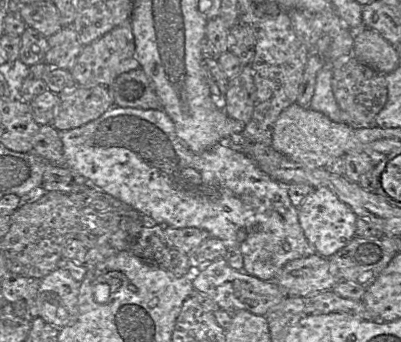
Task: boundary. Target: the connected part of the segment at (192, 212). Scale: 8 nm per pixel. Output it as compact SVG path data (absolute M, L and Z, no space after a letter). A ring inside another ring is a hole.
M113 105L97 119L77 128L59 132L59 138L63 145L64 166L83 176L93 187L130 205L158 225L174 228L196 227L204 229L211 237L220 239L227 248L238 248L243 255L243 271L251 276L263 281L275 281L286 263L315 253L301 229L297 208L293 206L288 195L288 186L273 180L250 157L226 142L220 142L201 153L190 151L179 140L173 121L162 109L142 109ZM240 228L244 228L247 232L247 237L243 242L240 242L237 238L237 231Z

